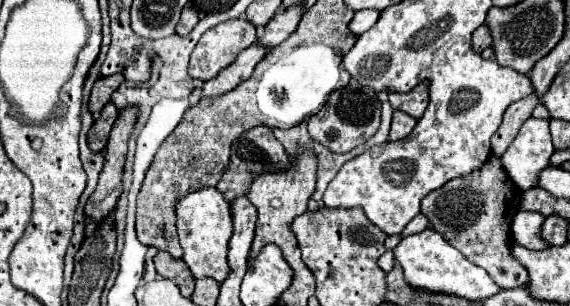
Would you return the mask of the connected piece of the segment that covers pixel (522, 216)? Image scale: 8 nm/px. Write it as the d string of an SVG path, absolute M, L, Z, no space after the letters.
M517 211L512 222L512 234L520 246L530 250L550 248L546 240L540 236L542 224L546 217L537 212Z

